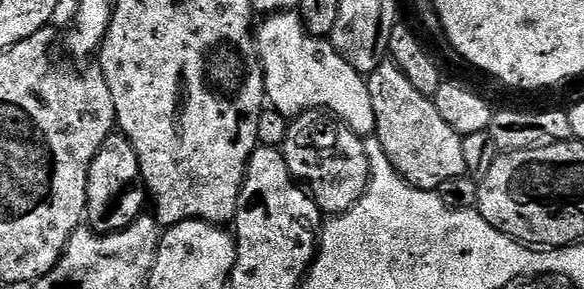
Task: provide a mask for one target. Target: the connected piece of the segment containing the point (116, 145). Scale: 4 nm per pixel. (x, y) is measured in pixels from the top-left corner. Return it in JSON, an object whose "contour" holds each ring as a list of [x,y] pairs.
{"contour":[[[115,131],[101,144],[89,168],[85,221],[94,233],[118,233],[131,227],[146,209],[147,194],[139,171],[139,157],[124,133]]]}

